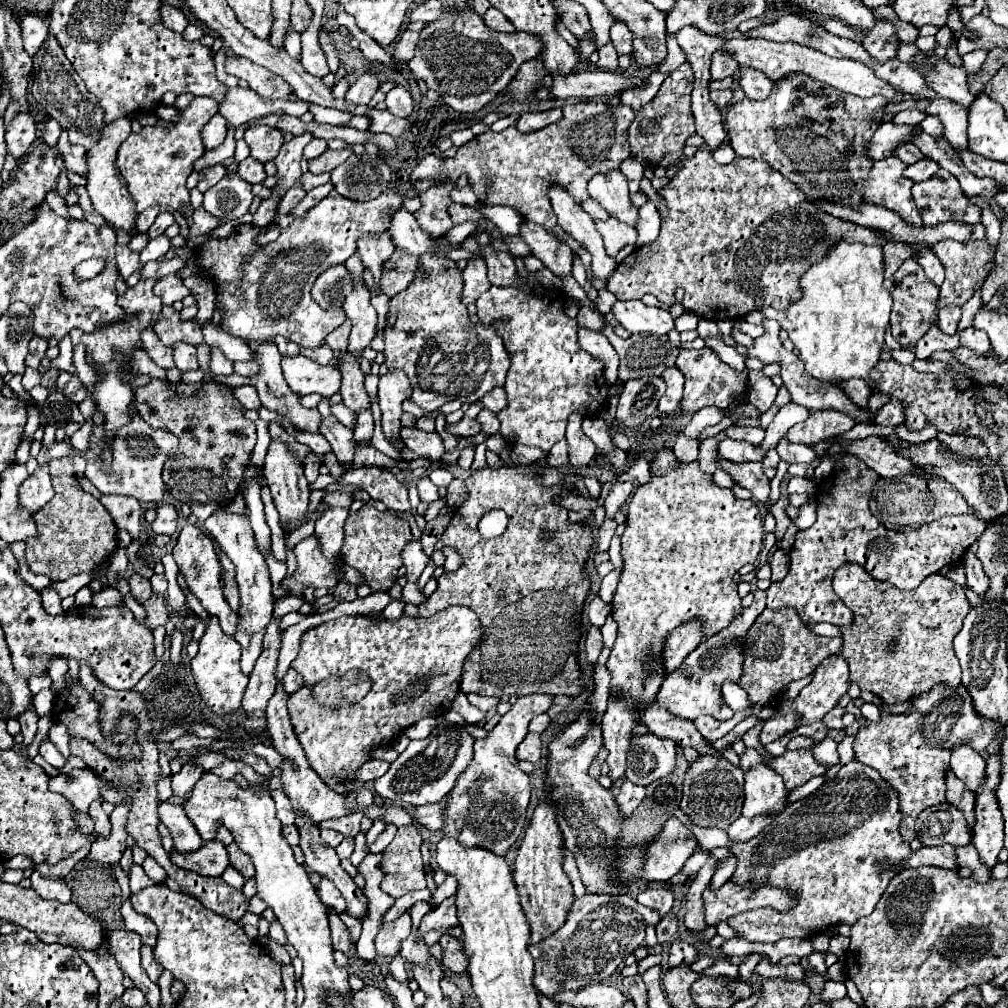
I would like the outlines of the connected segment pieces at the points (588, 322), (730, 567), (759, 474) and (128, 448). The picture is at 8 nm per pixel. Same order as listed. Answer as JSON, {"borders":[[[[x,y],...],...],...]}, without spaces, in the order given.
{"borders":[[[[578,304],[578,306],[580,306],[578,316],[576,316],[578,326],[592,328],[592,330],[600,330],[600,328],[602,328],[602,324],[604,324],[602,316],[600,316],[600,314],[596,314],[596,312],[592,312],[592,310],[590,310],[588,306],[584,306],[584,304]]],[[[662,448],[662,450],[656,452],[654,460],[650,462],[650,472],[652,472],[652,480],[650,480],[648,484],[640,486],[640,488],[636,490],[636,494],[632,496],[630,504],[628,504],[626,530],[624,530],[624,534],[622,534],[622,560],[624,560],[624,568],[622,568],[622,574],[620,574],[620,582],[618,582],[614,600],[612,600],[612,604],[614,604],[612,616],[614,616],[614,620],[618,622],[618,638],[616,638],[616,642],[614,642],[614,648],[612,648],[610,658],[608,658],[608,664],[606,664],[608,670],[610,670],[610,674],[612,674],[612,694],[610,694],[608,708],[606,708],[606,712],[604,712],[604,716],[602,716],[602,722],[600,722],[602,736],[604,736],[604,746],[608,748],[608,758],[606,758],[606,762],[608,762],[608,766],[610,766],[610,774],[608,774],[608,776],[610,776],[612,780],[618,780],[618,778],[624,776],[624,770],[626,770],[626,754],[628,754],[628,746],[630,746],[632,736],[634,736],[632,730],[634,730],[636,726],[640,726],[640,706],[648,706],[648,702],[652,702],[652,700],[656,698],[660,684],[662,684],[664,678],[668,676],[668,672],[666,672],[666,668],[664,668],[664,660],[662,660],[662,658],[664,658],[664,638],[666,638],[674,628],[678,628],[680,624],[688,622],[688,620],[694,618],[694,616],[706,622],[706,626],[704,626],[704,634],[706,634],[706,636],[712,636],[712,634],[724,630],[724,626],[728,626],[728,624],[732,622],[732,618],[736,618],[736,616],[744,610],[742,604],[740,604],[742,598],[740,598],[738,592],[736,592],[736,586],[738,586],[738,584],[734,582],[734,574],[736,574],[744,564],[756,562],[758,554],[762,552],[762,544],[764,544],[764,526],[762,526],[762,514],[760,514],[758,504],[756,504],[754,500],[738,500],[730,488],[720,488],[720,486],[716,486],[714,480],[712,480],[712,474],[706,474],[706,472],[702,472],[702,470],[698,468],[698,460],[684,464],[684,462],[680,462],[680,460],[674,456],[672,448]]],[[[720,458],[720,468],[730,472],[734,482],[742,488],[748,488],[752,492],[752,498],[756,502],[762,502],[768,506],[770,502],[770,480],[764,474],[762,462],[746,462],[746,464],[734,464],[730,460]]],[[[134,405],[130,408],[130,416],[132,416],[132,422],[116,432],[114,462],[110,472],[106,472],[100,466],[100,454],[104,448],[104,430],[102,426],[94,430],[94,434],[90,436],[90,448],[96,452],[96,462],[88,466],[86,476],[102,494],[132,496],[140,502],[160,502],[166,492],[166,486],[162,482],[162,466],[168,460],[168,454],[174,454],[178,450],[178,438],[172,432],[166,432],[162,428],[152,428],[148,422],[144,422],[144,418],[138,416]]]]}

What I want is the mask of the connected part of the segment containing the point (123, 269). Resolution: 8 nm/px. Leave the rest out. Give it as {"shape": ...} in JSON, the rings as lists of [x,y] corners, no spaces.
{"shape":[[[116,230],[118,232],[118,242],[116,242],[116,262],[118,262],[118,270],[120,270],[120,276],[124,280],[128,280],[134,272],[140,270],[140,258],[136,252],[128,250],[126,244],[128,244],[128,232],[124,230]]]}

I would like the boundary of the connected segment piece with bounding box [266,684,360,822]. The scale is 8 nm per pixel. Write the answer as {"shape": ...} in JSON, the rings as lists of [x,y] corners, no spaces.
{"shape":[[[280,684],[276,688],[276,694],[268,702],[266,720],[268,720],[268,732],[274,738],[274,748],[284,756],[284,762],[280,764],[280,768],[282,768],[280,780],[284,784],[286,796],[294,804],[296,814],[298,816],[308,816],[314,822],[322,822],[322,820],[328,820],[328,818],[342,818],[342,816],[348,816],[352,812],[358,812],[360,810],[358,802],[352,806],[352,810],[348,810],[346,808],[348,796],[336,794],[334,790],[328,790],[328,786],[324,786],[324,780],[320,780],[320,776],[308,766],[308,760],[304,758],[304,750],[302,750],[300,742],[296,740],[296,734],[294,734],[292,724],[290,724],[290,716],[288,716],[288,710],[286,710],[286,698],[288,698],[288,694],[284,692],[284,688]]]}

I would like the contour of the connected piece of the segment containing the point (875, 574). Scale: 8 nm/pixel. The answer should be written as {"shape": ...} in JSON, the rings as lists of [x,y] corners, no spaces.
{"shape":[[[844,454],[842,470],[822,480],[816,492],[818,520],[808,530],[800,530],[796,534],[786,578],[770,584],[766,590],[770,610],[794,608],[806,626],[830,622],[848,628],[852,626],[853,614],[832,590],[832,574],[842,564],[856,562],[864,566],[872,578],[902,590],[912,590],[920,586],[926,576],[936,574],[944,564],[960,562],[972,542],[986,530],[986,524],[974,514],[942,516],[908,532],[890,530],[882,526],[868,508],[868,488],[878,480],[880,476],[872,474],[872,470],[868,470],[868,466],[864,466],[864,462],[860,462],[854,454]]]}

